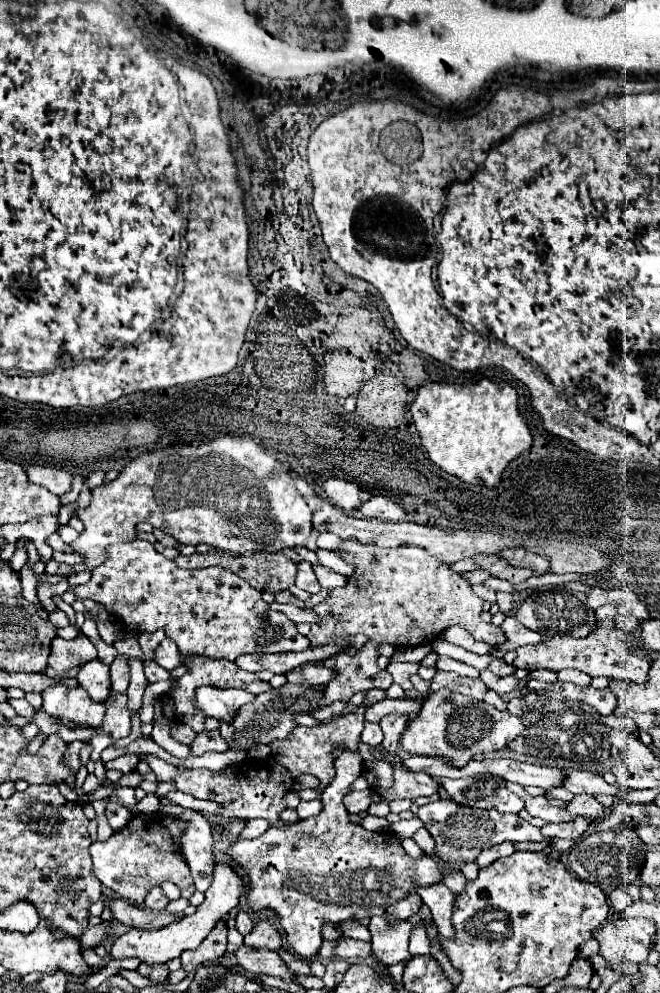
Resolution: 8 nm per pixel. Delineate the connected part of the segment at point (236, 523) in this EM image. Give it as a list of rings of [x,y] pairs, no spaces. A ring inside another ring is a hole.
[[[233,435],[199,447],[173,445],[141,453],[117,479],[91,489],[89,507],[77,509],[75,515],[85,523],[85,531],[71,543],[75,553],[85,555],[85,567],[73,567],[77,573],[101,565],[109,557],[109,545],[133,541],[139,521],[167,529],[165,533],[185,545],[207,543],[237,555],[305,545],[311,533],[311,509],[297,491],[293,473],[261,443]]]

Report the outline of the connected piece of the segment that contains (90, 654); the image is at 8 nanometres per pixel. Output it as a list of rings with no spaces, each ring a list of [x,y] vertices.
[[[83,633],[71,641],[63,641],[61,637],[55,637],[45,675],[57,681],[65,677],[75,677],[77,669],[81,669],[81,665],[93,661],[95,657],[97,657],[95,645]]]

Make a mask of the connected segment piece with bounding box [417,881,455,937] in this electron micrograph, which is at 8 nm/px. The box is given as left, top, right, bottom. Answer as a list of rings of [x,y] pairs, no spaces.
[[[439,881],[439,885],[429,885],[429,887],[417,885],[417,895],[431,909],[437,931],[445,937],[453,937],[455,929],[451,925],[451,909],[453,909],[455,893],[445,883]]]

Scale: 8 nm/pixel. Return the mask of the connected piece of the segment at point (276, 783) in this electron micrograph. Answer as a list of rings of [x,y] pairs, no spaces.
[[[371,689],[371,691],[367,691],[367,699],[362,705],[364,707],[359,707],[357,711],[339,715],[339,717],[335,717],[327,723],[321,723],[317,727],[295,727],[287,739],[279,739],[279,741],[271,743],[269,761],[263,761],[259,765],[247,765],[233,779],[227,775],[221,775],[221,773],[207,771],[207,769],[191,769],[191,771],[179,773],[177,767],[169,765],[167,761],[163,761],[151,753],[141,753],[139,759],[149,763],[151,771],[157,775],[157,781],[175,781],[179,791],[191,793],[199,799],[213,799],[213,801],[221,803],[223,817],[249,821],[249,819],[263,817],[265,809],[281,813],[285,809],[281,797],[283,797],[283,793],[287,793],[291,789],[293,779],[299,773],[313,773],[323,785],[329,785],[329,781],[333,781],[333,777],[335,777],[333,749],[337,745],[341,745],[343,749],[359,749],[359,735],[364,727],[365,708],[371,703],[381,701],[381,699],[385,699],[385,691]]]

